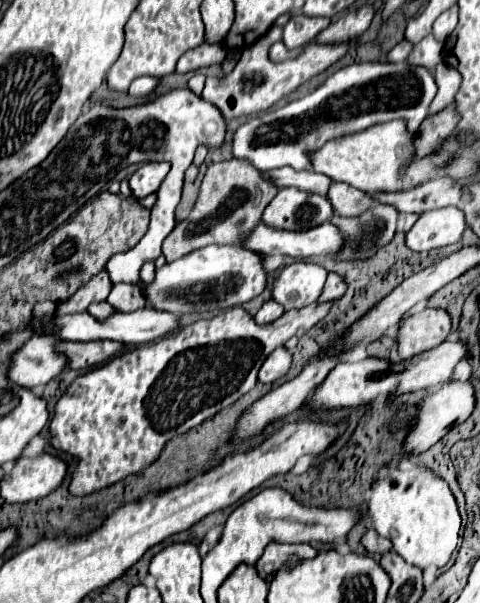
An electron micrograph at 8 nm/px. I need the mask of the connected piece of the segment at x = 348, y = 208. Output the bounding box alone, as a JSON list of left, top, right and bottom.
[328,181,378,217]

